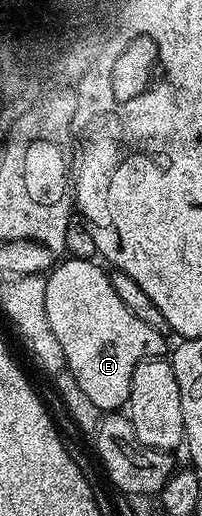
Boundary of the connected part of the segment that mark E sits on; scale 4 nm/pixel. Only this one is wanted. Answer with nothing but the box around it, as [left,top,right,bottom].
[45,258,166,413]

